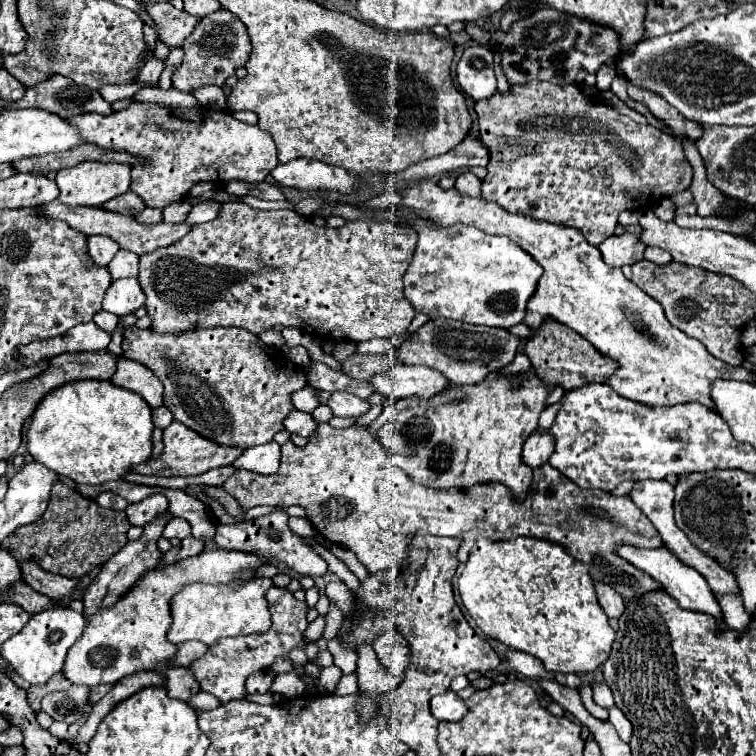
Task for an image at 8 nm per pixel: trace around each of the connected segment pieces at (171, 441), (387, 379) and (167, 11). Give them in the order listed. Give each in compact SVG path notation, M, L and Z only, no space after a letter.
M173 420L171 426L167 426L163 430L163 444L165 444L163 454L155 460L149 460L143 466L139 464L139 468L135 468L135 472L153 474L153 476L199 476L199 474L205 474L207 470L233 464L233 460L237 460L243 454L243 448L221 446L213 440L203 438L201 434L195 434L191 428L187 428L185 424L181 424L177 420Z
M397 364L385 372L375 374L367 380L375 392L381 392L387 398L407 398L407 396L419 396L427 398L435 392L441 392L449 382L443 378L443 374L433 372L427 366L407 366Z
M153 4L147 8L147 12L155 22L155 32L159 40L169 48L179 48L199 20L185 10L177 10L173 4Z

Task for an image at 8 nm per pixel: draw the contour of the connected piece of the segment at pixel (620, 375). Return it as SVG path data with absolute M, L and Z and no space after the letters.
M423 180L411 190L405 190L403 200L395 208L425 214L425 218L431 218L441 226L467 224L487 234L507 236L517 242L543 266L537 292L527 302L529 316L525 318L525 324L537 328L547 316L551 316L587 338L603 356L619 364L619 368L607 378L607 384L621 396L651 406L701 402L703 406L713 408L709 396L711 380L753 380L749 370L717 360L699 340L689 338L671 326L657 300L625 278L621 268L607 266L599 248L591 246L575 228L535 222L523 214L509 214L495 202L461 194L455 188L443 190L433 180Z

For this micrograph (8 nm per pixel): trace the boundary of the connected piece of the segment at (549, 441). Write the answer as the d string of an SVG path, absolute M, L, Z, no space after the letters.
M549 428L547 430L535 430L523 446L523 460L531 468L537 468L539 464L547 462L553 452L555 452L555 438L549 432Z

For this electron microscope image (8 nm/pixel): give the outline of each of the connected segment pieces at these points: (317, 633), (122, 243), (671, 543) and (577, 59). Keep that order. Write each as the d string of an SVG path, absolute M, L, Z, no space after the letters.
M327 614L317 616L317 618L309 624L309 630L305 632L307 640L319 640L319 638L321 638L321 632L323 632L323 628L325 628L325 624L327 624Z
M53 200L51 204L41 206L41 214L65 220L71 228L75 228L75 230L79 230L79 232L83 232L87 236L91 236L91 234L111 236L119 244L119 248L135 252L137 256L153 252L153 250L163 248L163 246L171 246L171 244L175 244L177 240L181 240L191 230L191 226L185 224L185 222L181 222L181 224L165 224L165 222L159 222L159 224L141 224L133 216L115 214L115 212L109 212L109 210L103 210L103 208L67 208L59 200Z
M641 480L641 482L637 482L637 484L633 486L633 490L629 492L629 496L631 496L631 500L641 508L641 512L655 524L655 528L657 528L659 536L663 538L665 546L667 546L681 562L685 562L685 564L689 564L691 568L699 570L699 572L705 576L707 584L711 584L711 590L713 590L715 594L719 594L719 596L725 596L725 594L735 594L735 596L739 596L739 584L737 584L735 576L731 576L731 572L723 572L723 568L719 568L707 554L699 552L699 550L687 540L687 536L677 528L677 524L675 524L675 520L673 520L675 488L673 488L667 480Z
M539 8L527 18L517 20L499 46L501 66L511 86L521 86L533 80L559 86L581 84L589 74L595 74L609 58L619 52L619 36L609 28L559 14L551 8Z

